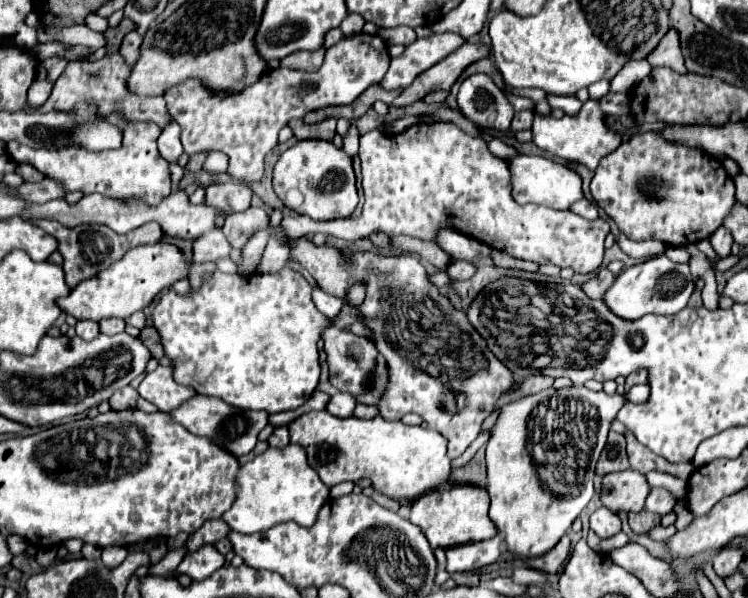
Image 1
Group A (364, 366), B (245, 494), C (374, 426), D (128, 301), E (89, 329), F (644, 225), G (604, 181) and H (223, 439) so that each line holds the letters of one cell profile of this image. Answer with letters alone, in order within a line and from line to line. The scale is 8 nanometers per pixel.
A
B
C
D
E
F G
H

